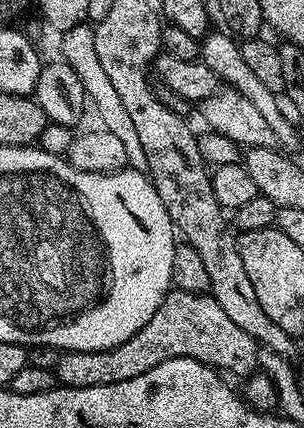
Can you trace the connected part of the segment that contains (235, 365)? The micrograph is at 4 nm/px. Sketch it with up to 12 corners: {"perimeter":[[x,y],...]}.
{"perimeter":[[170,290],[151,322],[107,350],[62,352],[62,388],[127,382],[171,358],[230,377],[257,341],[212,295]]}

